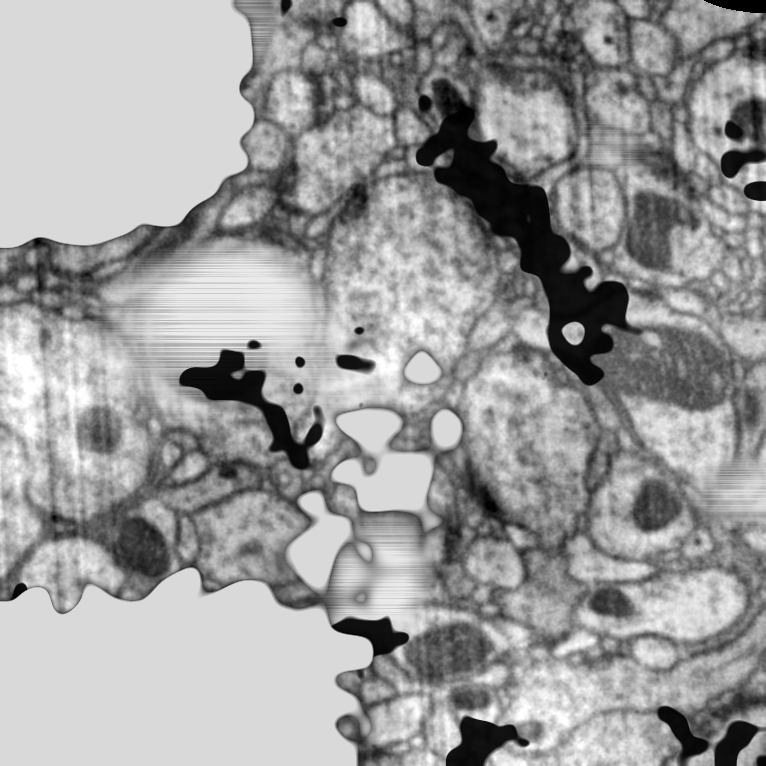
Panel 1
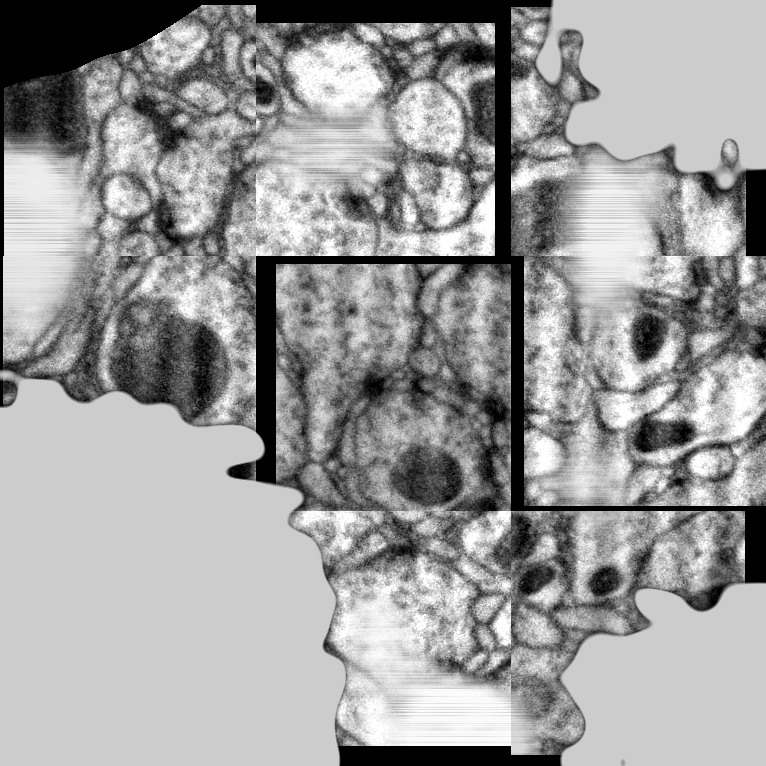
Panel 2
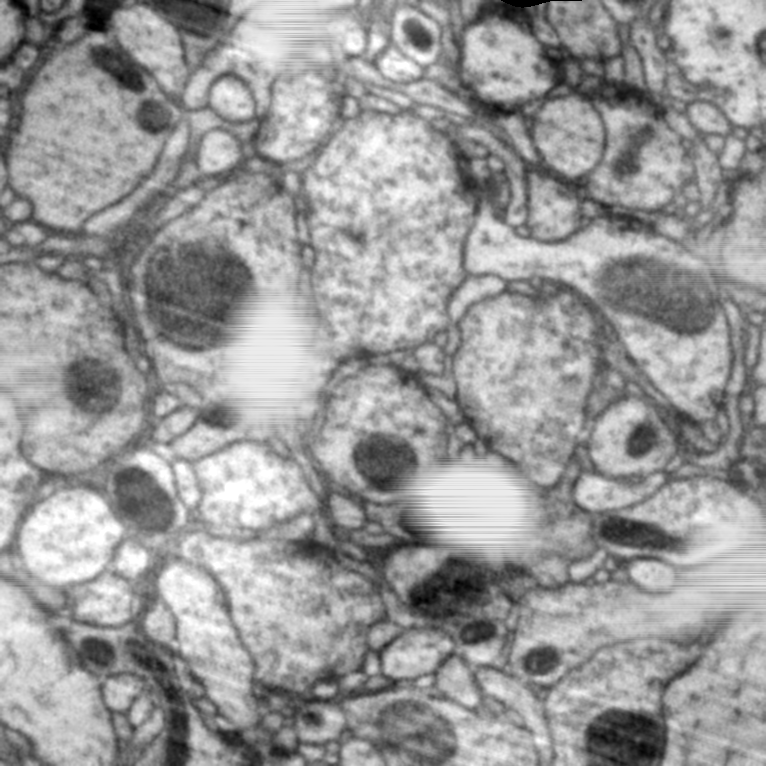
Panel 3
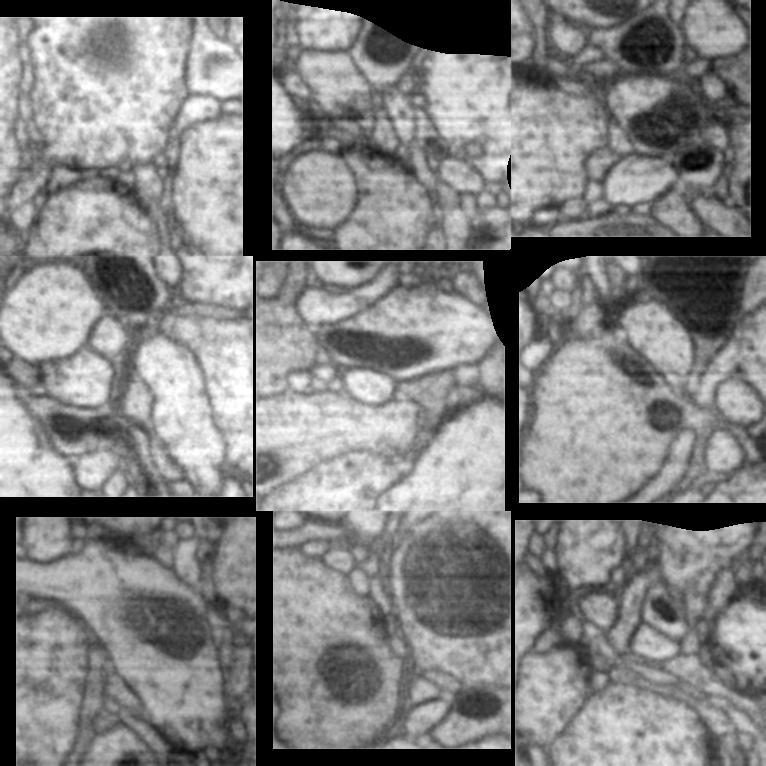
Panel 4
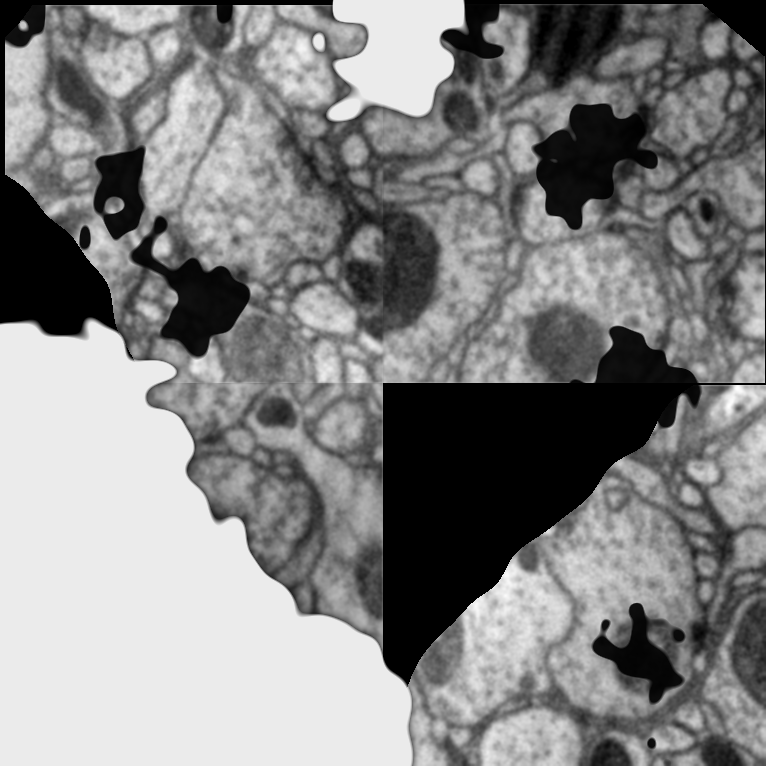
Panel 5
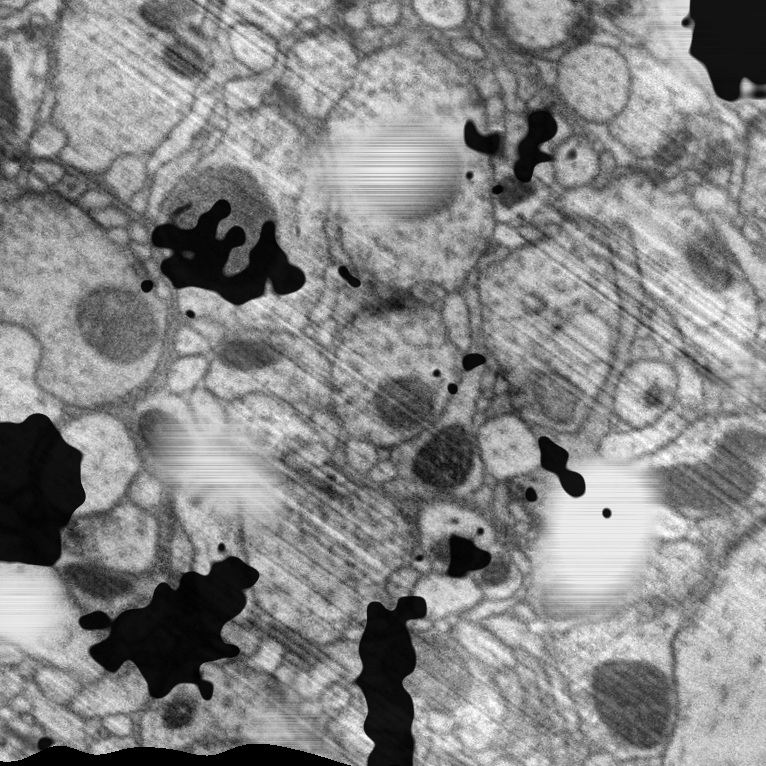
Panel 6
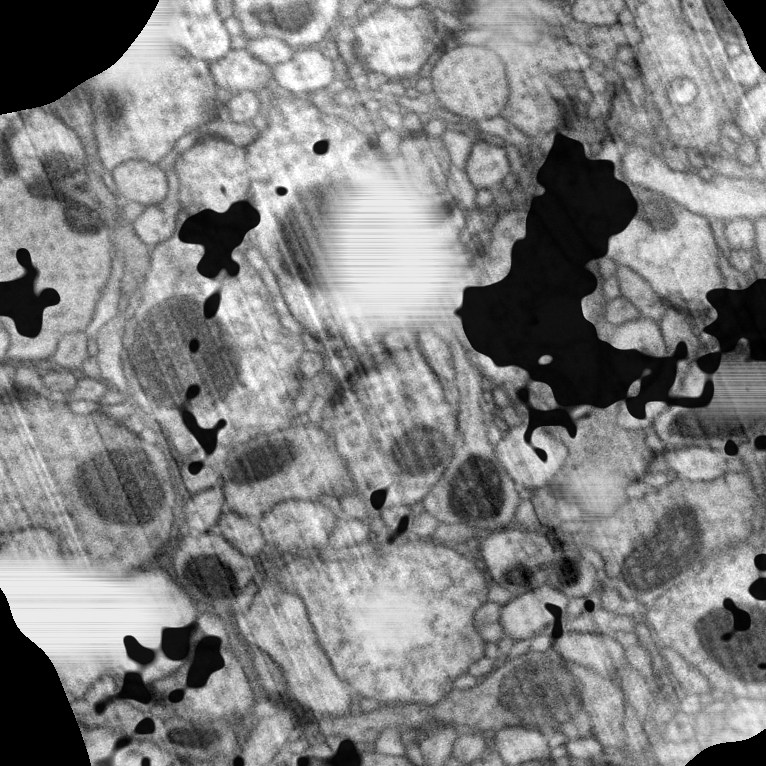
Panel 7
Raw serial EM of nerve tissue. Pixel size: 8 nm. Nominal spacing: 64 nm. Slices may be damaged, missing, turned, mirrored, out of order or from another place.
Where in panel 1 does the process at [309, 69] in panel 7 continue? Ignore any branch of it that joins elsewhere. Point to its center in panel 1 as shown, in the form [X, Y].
[414, 130]

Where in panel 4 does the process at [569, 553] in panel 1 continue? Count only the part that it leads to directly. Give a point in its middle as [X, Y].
[318, 306]

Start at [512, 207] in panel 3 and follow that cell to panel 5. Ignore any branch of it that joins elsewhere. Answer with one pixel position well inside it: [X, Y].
[317, 405]

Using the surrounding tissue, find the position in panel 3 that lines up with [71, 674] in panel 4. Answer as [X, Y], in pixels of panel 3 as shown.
[583, 353]

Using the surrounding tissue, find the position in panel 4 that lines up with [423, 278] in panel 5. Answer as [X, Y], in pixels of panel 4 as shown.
[497, 559]

